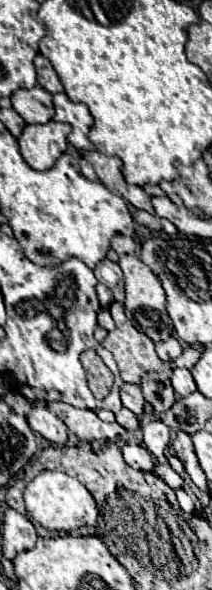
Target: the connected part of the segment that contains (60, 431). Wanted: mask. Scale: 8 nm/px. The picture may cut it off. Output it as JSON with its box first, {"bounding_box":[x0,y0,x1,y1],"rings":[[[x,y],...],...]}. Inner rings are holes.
{"bounding_box":[28,407,68,445],"rings":[[[34,407],[32,413],[28,415],[28,423],[32,431],[40,433],[54,445],[64,445],[68,441],[66,425],[48,407]]]}

